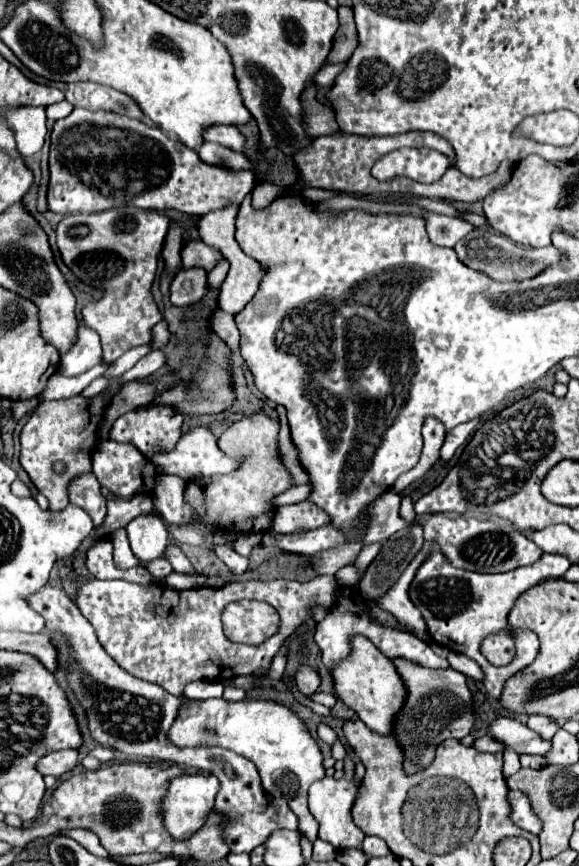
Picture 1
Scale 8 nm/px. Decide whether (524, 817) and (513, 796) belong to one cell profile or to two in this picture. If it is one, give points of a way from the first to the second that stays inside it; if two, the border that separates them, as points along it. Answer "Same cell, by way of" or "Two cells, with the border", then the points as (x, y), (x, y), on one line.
Same cell, by way of (519, 807)

